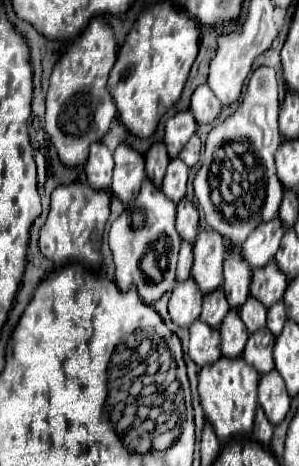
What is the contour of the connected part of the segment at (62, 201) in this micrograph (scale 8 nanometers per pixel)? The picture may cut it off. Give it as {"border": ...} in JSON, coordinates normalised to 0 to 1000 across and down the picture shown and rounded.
{"border":[[[234,393],[201,397],[174,410],[174,436],[167,457],[154,466],[154,479],[134,487],[134,543],[187,560],[187,569],[214,571],[224,560],[264,560],[291,577],[314,579],[341,560],[334,521],[341,500],[355,487],[368,461],[368,414],[361,410],[321,410],[301,397],[274,393]]]}

